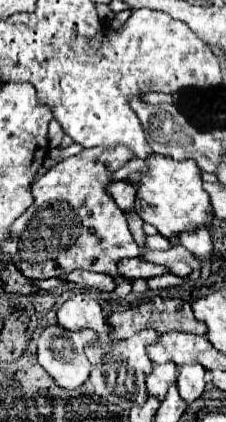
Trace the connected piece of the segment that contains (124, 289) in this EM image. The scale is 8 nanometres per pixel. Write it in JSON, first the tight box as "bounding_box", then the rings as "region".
{"bounding_box":[113,276,132,299],"region":[[[120,276],[115,277],[113,279],[116,282],[116,288],[114,290],[114,293],[119,299],[126,299],[132,291],[131,281],[125,280]]]}

